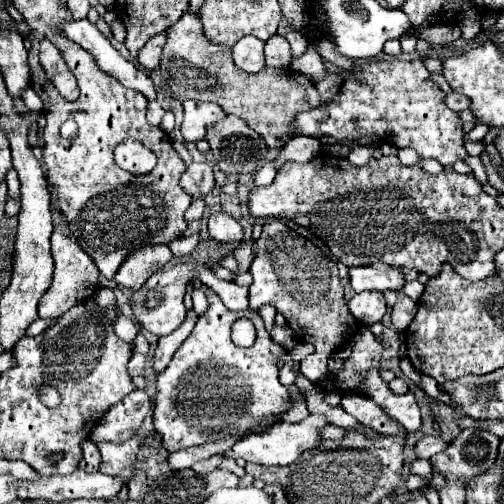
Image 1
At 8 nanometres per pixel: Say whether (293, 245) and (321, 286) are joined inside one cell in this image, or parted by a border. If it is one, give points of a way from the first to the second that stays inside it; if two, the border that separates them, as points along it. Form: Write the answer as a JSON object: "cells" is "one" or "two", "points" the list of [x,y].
{"cells":"one","points":[[324,283]]}

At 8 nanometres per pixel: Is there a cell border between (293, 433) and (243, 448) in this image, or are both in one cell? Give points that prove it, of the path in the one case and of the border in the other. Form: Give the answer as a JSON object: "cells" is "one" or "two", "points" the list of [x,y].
{"cells":"one","points":[[263,453]]}

